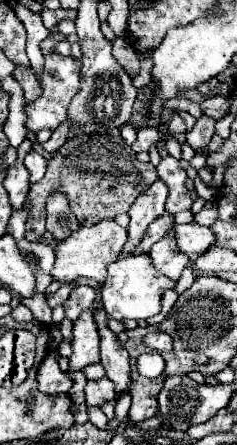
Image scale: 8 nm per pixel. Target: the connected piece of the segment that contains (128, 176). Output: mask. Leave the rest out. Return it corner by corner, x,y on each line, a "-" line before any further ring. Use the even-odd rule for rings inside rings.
91,135
79,139
79,143
65,143
53,153
47,173
39,183
33,183
27,195
29,219
27,219
27,241
37,241
45,233
45,199
59,185
67,195
73,213
81,225
95,225
101,219
115,219
119,213
127,213
133,199
149,189
157,179
157,171
151,163
141,163
135,151
119,135

